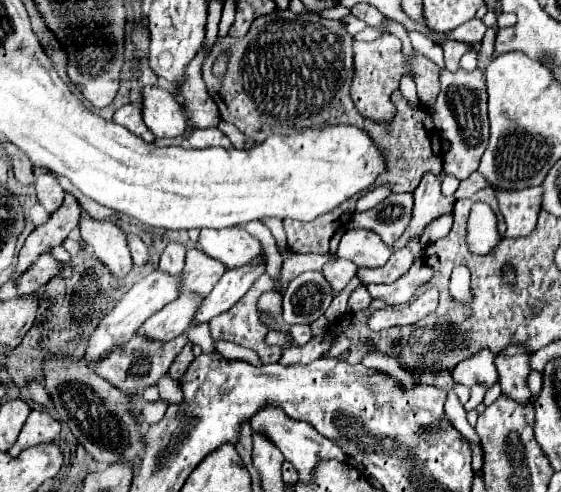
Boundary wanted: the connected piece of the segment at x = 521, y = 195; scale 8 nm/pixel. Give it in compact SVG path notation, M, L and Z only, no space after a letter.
M524 188L516 192L496 190L500 212L506 220L506 236L526 236L534 230L542 210L542 188Z

